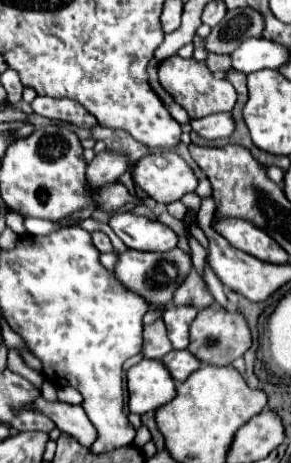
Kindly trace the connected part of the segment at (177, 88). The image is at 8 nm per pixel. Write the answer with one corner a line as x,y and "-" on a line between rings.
173,55
165,61
161,61
159,81
165,87
165,91
171,93
175,103
179,103
189,113
191,119
207,117
211,113
227,113
233,109
233,105
237,101
237,93
235,93
233,85
227,79
215,79
211,75
211,71
207,69
207,65
195,61
193,57
181,59
179,55

